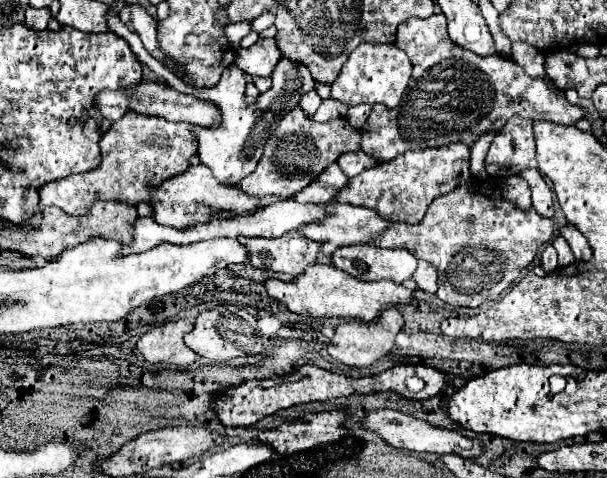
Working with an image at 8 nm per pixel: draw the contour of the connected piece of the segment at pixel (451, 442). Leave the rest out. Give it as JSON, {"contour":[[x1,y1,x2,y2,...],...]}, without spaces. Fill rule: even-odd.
{"contour":[[375,410,367,416,365,428,371,428,375,430,387,444,395,446,395,448,405,448,405,450,415,450,415,452,435,452,435,454,449,454,449,452,457,452,461,456,467,456,467,458,477,458,483,454,483,446,481,448,475,448,475,442,465,442,463,440,463,434,455,432,455,430,447,430,447,428,441,428,441,426,435,426,435,424,429,424,421,418,415,418,415,416,409,416,409,414,403,414,403,412,397,412,397,410]]}

